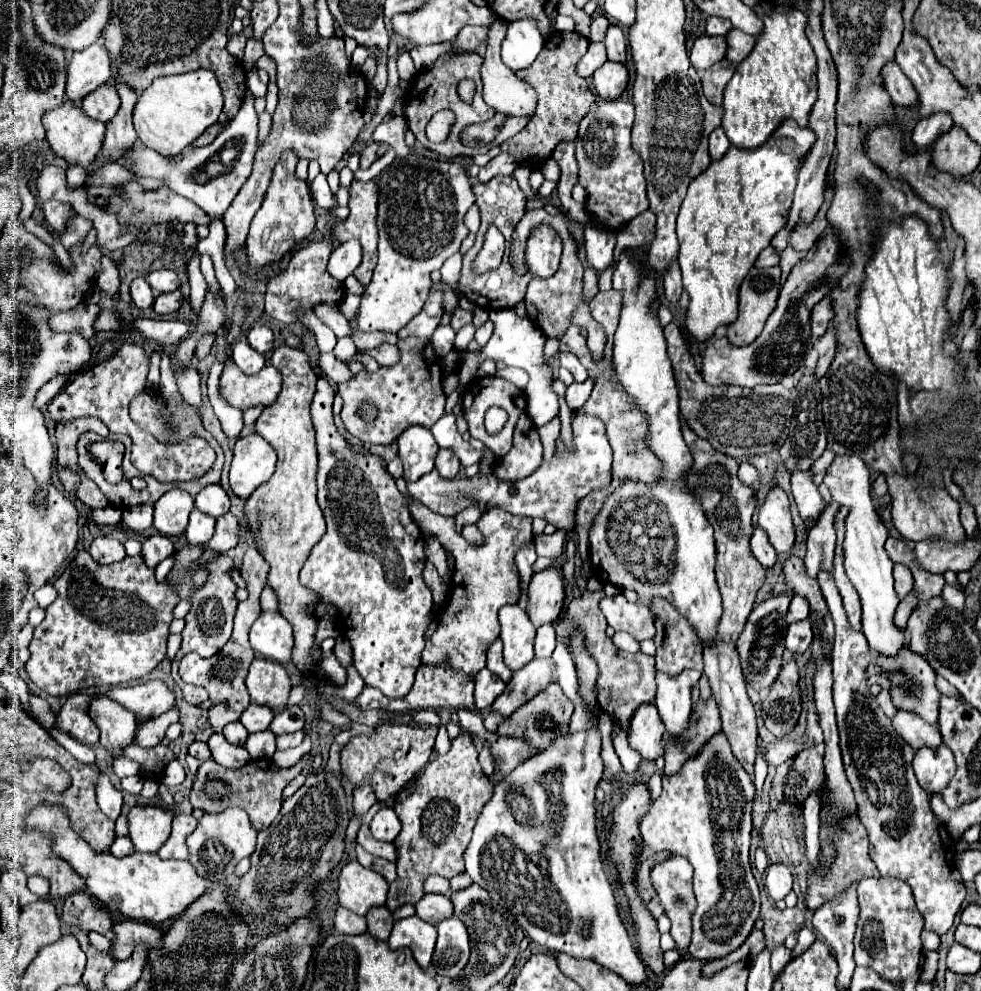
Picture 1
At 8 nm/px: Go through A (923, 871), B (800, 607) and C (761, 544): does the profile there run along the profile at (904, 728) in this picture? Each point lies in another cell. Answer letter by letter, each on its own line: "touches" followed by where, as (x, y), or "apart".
A: touches (900, 736)
B: apart
C: apart

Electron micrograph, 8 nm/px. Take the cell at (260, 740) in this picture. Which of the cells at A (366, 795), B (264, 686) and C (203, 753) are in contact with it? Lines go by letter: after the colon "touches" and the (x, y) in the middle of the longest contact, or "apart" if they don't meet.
A: apart
B: apart
C: apart

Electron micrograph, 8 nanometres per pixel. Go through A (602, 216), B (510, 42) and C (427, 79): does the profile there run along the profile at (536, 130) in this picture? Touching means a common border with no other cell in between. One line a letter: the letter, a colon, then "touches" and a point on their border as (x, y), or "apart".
A: touches (581, 120)
B: touches (535, 59)
C: touches (514, 134)

